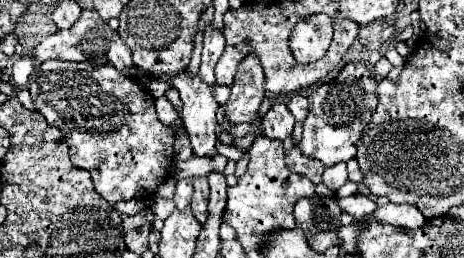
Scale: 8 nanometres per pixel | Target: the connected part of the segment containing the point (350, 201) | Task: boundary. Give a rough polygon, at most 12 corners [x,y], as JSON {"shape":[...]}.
{"shape":[[363,194],[338,198],[343,212],[356,220],[378,206]]}

